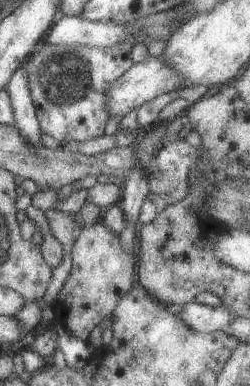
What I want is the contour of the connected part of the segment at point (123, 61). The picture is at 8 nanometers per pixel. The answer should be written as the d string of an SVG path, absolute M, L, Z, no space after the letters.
M41 41L28 55L23 64L31 105L41 132L41 145L55 151L61 142L87 141L103 135L107 112L103 107L103 92L108 85L123 75L133 64L129 53L131 44L123 42L114 46L94 48L91 46L48 44Z

